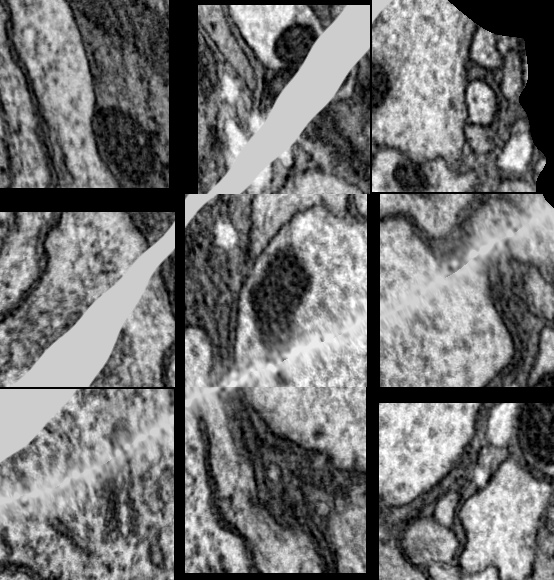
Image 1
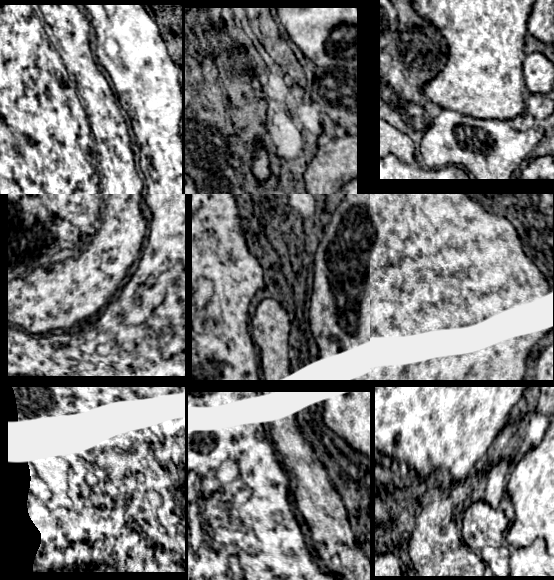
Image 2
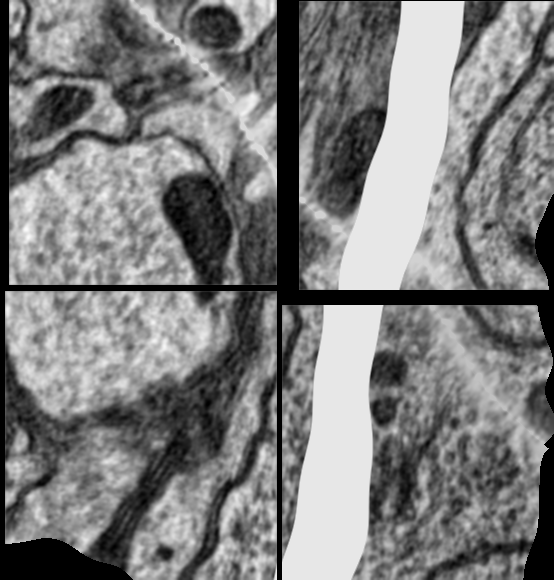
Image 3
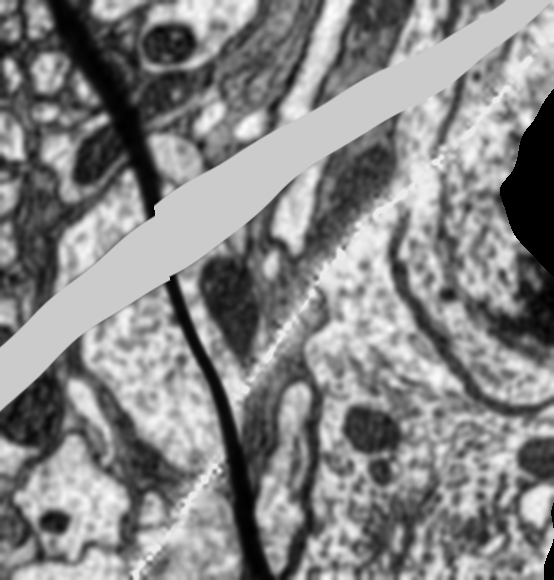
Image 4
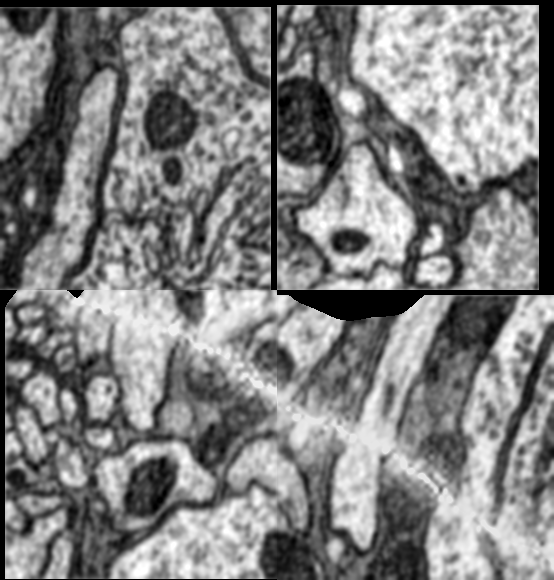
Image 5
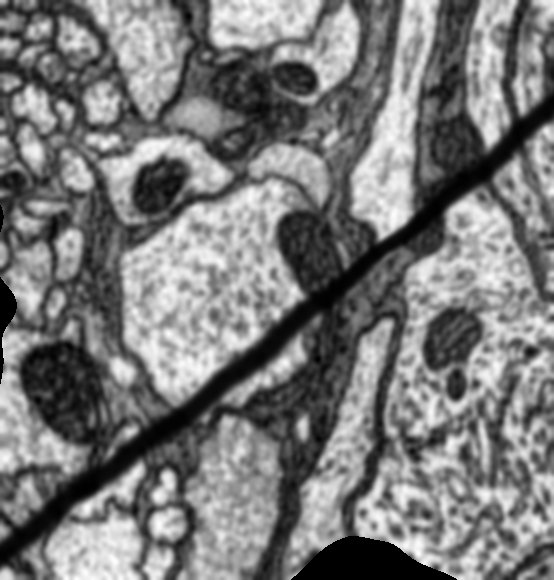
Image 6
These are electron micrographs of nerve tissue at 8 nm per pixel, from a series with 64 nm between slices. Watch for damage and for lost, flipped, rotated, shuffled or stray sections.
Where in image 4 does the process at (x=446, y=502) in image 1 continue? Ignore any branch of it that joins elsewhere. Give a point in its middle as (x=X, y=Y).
(x=152, y=509)

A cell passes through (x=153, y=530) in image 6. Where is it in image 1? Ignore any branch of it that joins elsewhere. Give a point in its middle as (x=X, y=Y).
(x=428, y=540)

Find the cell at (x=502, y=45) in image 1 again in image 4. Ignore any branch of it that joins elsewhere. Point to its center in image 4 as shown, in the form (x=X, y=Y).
(x=10, y=31)

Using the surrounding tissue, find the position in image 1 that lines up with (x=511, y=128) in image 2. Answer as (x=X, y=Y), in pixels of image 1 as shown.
(x=452, y=166)

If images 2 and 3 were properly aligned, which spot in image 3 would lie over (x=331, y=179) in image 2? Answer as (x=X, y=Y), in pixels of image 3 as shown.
(x=210, y=147)

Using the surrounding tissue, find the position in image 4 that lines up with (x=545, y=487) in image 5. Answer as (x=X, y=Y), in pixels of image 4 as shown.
(x=449, y=210)

